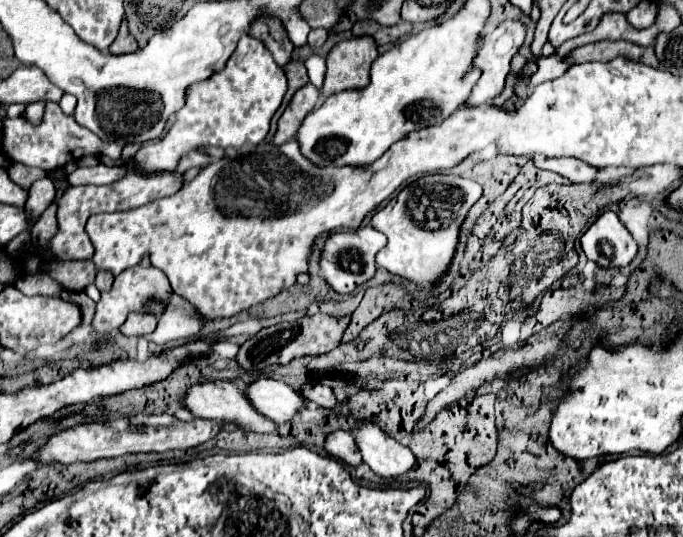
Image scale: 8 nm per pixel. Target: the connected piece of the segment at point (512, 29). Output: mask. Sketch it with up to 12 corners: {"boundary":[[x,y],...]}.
{"boundary":[[506,20],[484,36],[472,62],[482,76],[464,106],[504,90],[526,26]]}

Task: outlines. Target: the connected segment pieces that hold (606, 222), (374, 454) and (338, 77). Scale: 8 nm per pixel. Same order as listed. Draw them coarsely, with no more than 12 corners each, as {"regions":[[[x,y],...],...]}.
{"regions":[[[614,212],[580,238],[598,266],[628,266],[638,244]],[[362,424],[354,438],[376,476],[398,478],[418,468],[412,450]],[[372,36],[336,42],[326,58],[324,96],[370,84]]]}

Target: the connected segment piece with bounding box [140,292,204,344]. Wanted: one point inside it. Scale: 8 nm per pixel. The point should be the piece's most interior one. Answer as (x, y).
(180, 319)

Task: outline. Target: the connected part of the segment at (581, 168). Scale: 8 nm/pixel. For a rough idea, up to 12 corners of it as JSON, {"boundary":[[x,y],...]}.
{"boundary":[[548,158],[536,166],[568,178],[592,184],[598,168],[576,158]]}

